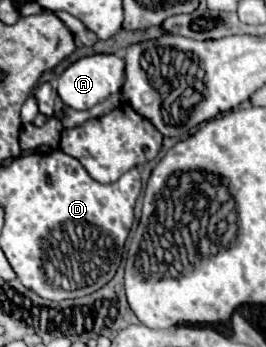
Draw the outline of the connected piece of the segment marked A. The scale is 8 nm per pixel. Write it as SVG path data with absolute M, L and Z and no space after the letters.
M95 54L95 56L87 56L87 58L77 60L75 64L71 64L59 76L57 92L59 92L59 98L63 100L65 106L69 106L73 110L89 110L95 104L109 98L111 94L117 94L119 88L123 86L123 80L125 80L125 64L119 56Z

